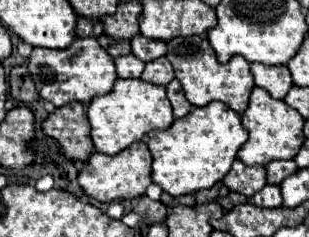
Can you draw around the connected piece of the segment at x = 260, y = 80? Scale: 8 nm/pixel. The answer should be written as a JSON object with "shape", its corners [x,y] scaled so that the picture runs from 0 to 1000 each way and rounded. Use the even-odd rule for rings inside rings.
{"shape":[[[819,262],[812,304],[825,329],[825,363],[864,380],[896,422],[916,422],[922,397],[948,363],[948,338],[942,338],[929,278],[845,278],[845,270]]]}

